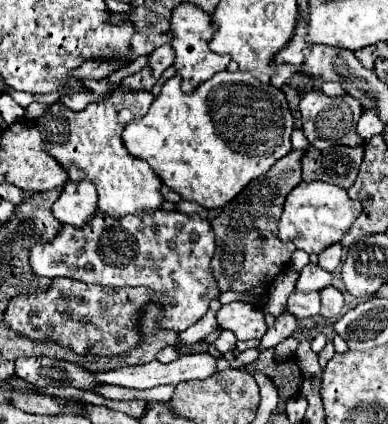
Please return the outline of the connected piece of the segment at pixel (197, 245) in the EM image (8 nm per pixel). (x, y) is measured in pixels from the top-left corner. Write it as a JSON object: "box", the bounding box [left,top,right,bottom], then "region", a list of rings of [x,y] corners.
{"box":[29,210,221,334],"region":[[[95,210],[95,214],[89,218],[85,226],[75,228],[71,224],[63,224],[51,242],[31,246],[29,264],[35,276],[47,276],[47,278],[67,276],[87,284],[103,284],[109,288],[147,286],[153,290],[151,300],[161,308],[161,314],[157,316],[159,318],[157,330],[171,330],[179,334],[189,326],[193,326],[201,316],[205,316],[205,312],[209,310],[209,302],[213,298],[219,298],[221,294],[209,266],[213,252],[215,252],[215,232],[209,220],[201,218],[199,214],[155,210],[153,214],[139,212],[113,218],[101,210]]]}

